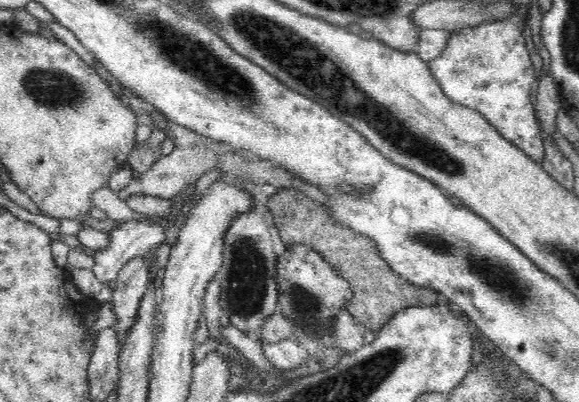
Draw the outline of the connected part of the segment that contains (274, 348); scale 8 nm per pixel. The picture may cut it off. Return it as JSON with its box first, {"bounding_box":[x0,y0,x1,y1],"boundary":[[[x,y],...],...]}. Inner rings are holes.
{"bounding_box":[261,340,310,370],"boundary":[[[280,340],[272,343],[261,342],[261,348],[265,358],[273,366],[283,370],[297,368],[310,355],[301,343],[293,342],[292,340]]]}

